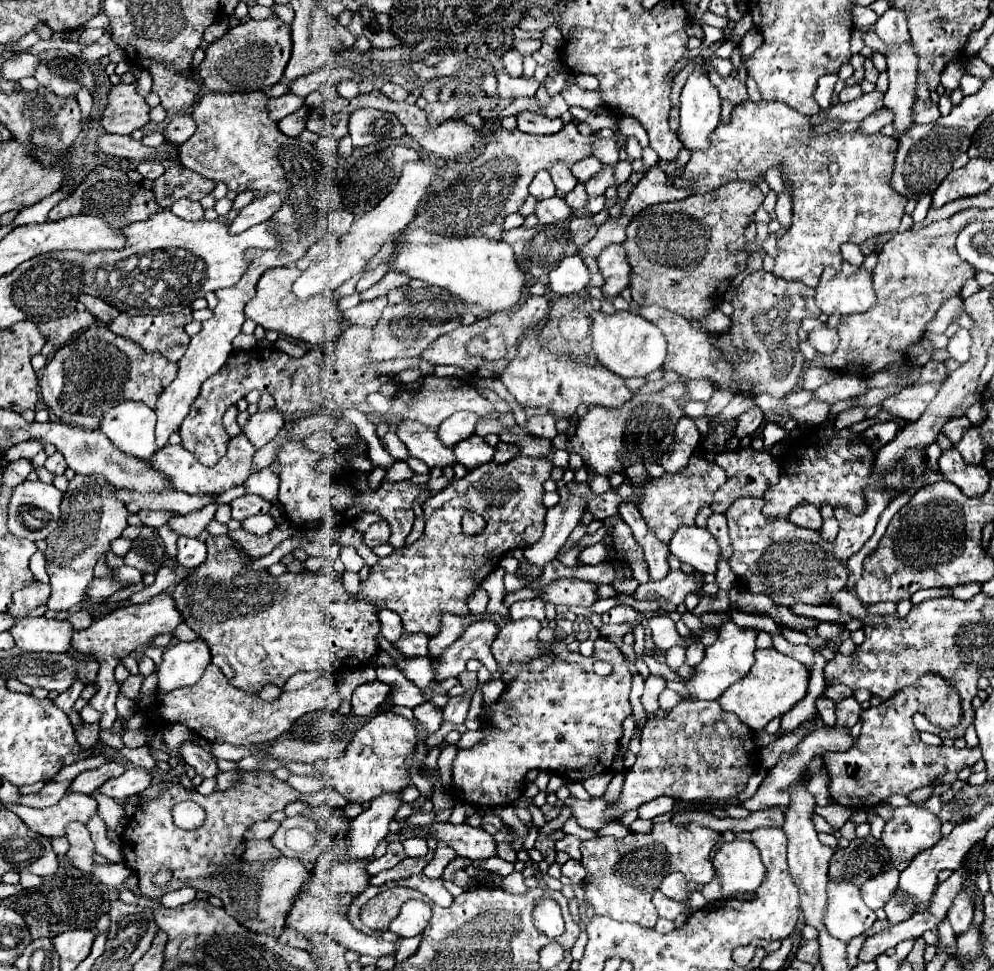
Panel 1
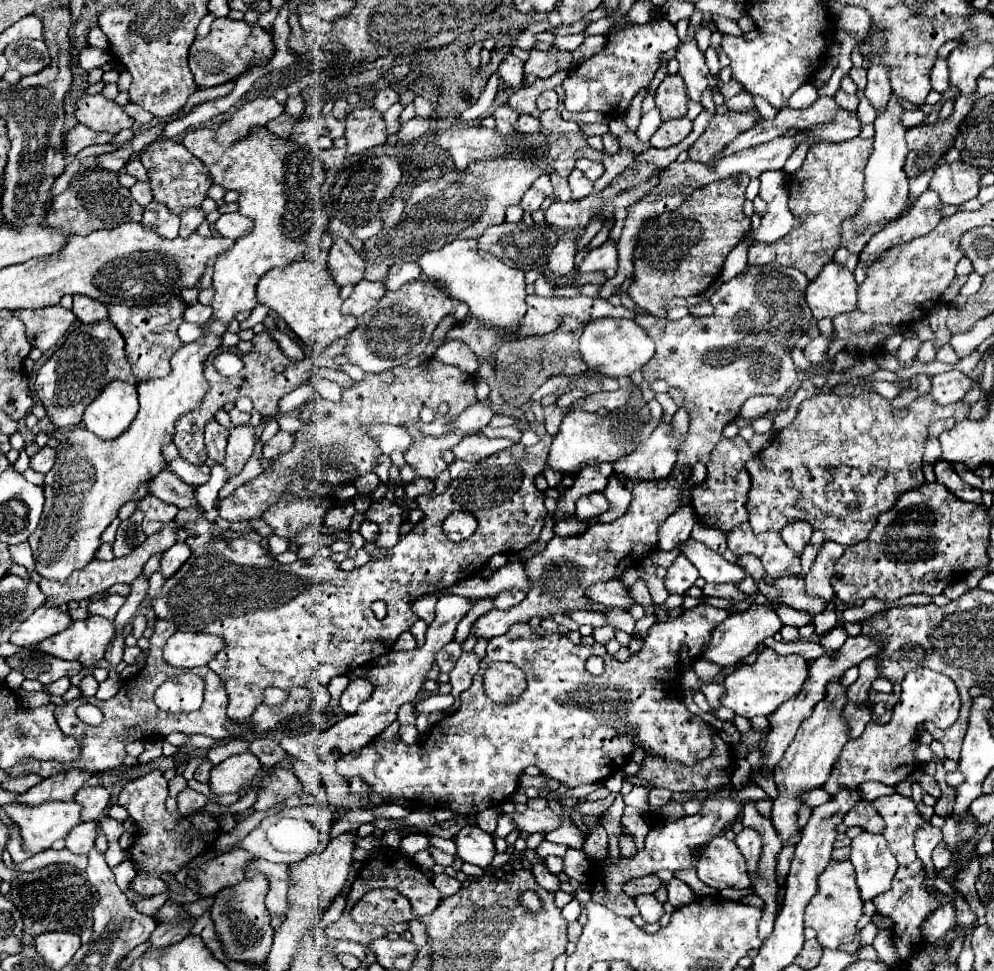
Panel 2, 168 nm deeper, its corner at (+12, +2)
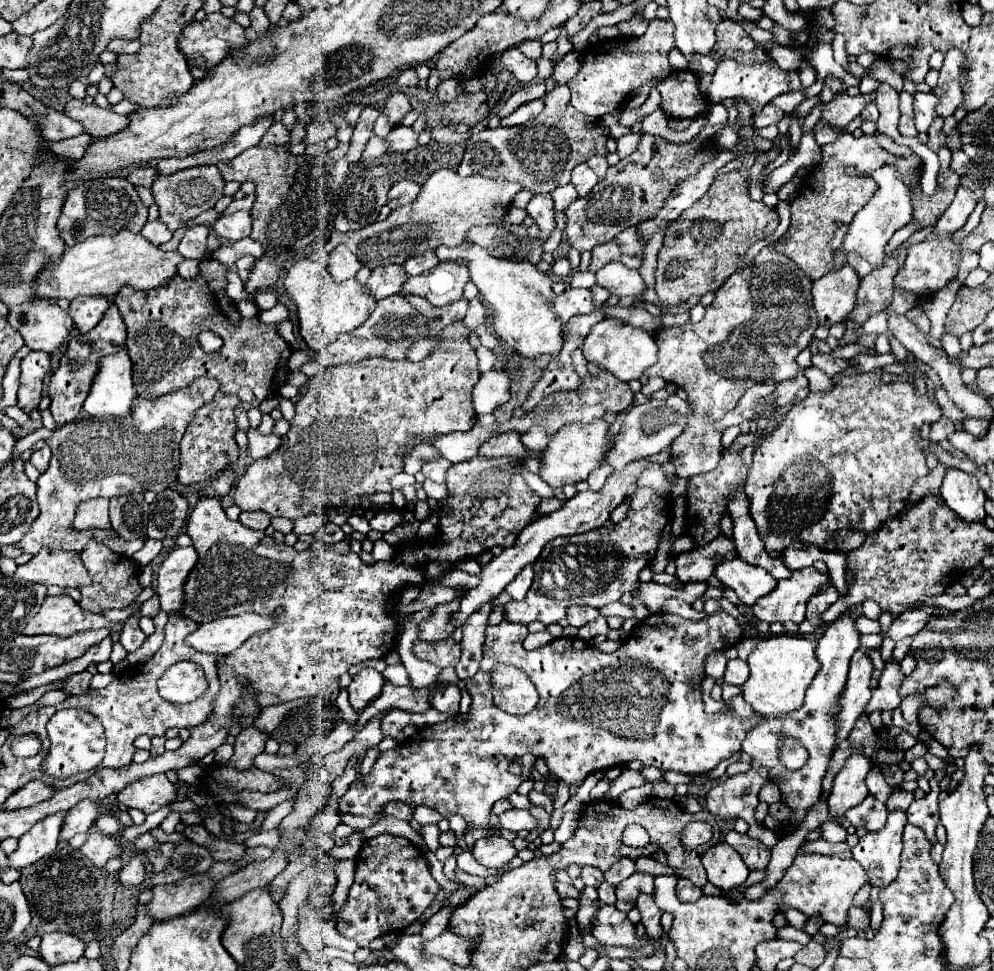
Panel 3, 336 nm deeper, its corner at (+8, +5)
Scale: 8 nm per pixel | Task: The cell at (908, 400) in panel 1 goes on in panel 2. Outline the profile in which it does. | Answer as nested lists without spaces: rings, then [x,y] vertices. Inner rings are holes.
[[[952,369],[948,373],[942,375],[934,375],[932,379],[932,397],[936,399],[936,403],[940,405],[950,405],[950,403],[958,403],[964,399],[964,395],[972,389],[974,381],[960,373],[958,369]]]

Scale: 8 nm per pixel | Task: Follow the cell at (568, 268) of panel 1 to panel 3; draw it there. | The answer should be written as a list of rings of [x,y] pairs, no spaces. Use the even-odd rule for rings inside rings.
[[[610,262],[600,268],[600,274],[596,274],[600,280],[600,286],[610,290],[610,294],[622,298],[632,296],[634,300],[640,300],[640,294],[644,292],[644,282],[638,274],[638,270],[630,270],[618,262]]]

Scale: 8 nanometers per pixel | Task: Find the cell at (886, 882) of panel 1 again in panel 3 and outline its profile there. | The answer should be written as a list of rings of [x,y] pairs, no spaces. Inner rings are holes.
[[[890,812],[890,818],[882,830],[868,832],[852,848],[852,856],[862,864],[870,878],[870,886],[884,888],[896,878],[900,870],[904,824],[904,812]]]

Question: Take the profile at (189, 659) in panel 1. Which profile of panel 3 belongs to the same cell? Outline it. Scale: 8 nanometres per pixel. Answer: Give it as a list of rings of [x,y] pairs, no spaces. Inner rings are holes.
[[[242,614],[236,618],[218,618],[208,624],[200,624],[186,636],[186,644],[198,652],[226,656],[240,648],[252,634],[264,632],[272,626],[270,618],[258,614]]]

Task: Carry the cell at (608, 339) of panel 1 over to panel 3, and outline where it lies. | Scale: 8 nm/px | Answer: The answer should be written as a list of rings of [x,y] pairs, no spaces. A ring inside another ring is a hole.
[[[604,318],[602,322],[594,324],[588,332],[584,344],[582,344],[584,358],[588,362],[594,362],[600,370],[606,370],[614,374],[618,380],[630,382],[638,380],[646,368],[650,368],[656,362],[656,342],[654,336],[642,328],[634,328],[630,324],[624,324],[614,318]]]

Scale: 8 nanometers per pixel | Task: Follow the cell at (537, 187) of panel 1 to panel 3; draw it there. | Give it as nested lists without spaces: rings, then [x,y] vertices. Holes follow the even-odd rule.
[[[536,194],[532,196],[532,200],[526,206],[528,216],[534,218],[534,222],[538,224],[538,228],[546,234],[550,234],[556,228],[554,222],[554,202],[550,194]]]

